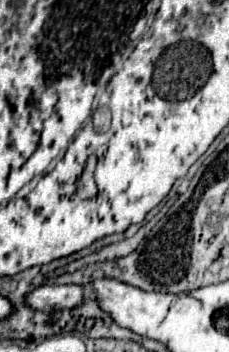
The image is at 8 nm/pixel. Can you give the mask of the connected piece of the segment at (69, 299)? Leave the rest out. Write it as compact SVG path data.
M38 286L26 294L26 306L32 310L64 310L76 308L82 302L82 286Z

